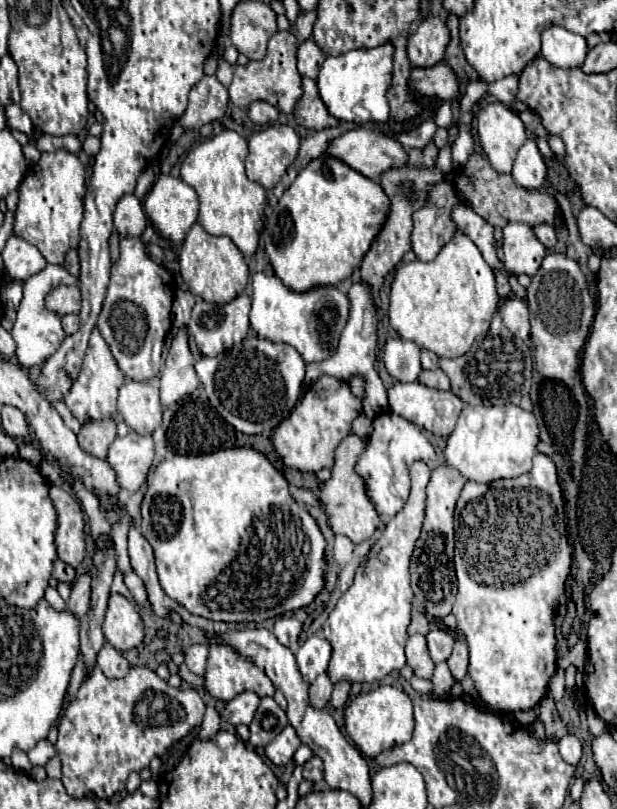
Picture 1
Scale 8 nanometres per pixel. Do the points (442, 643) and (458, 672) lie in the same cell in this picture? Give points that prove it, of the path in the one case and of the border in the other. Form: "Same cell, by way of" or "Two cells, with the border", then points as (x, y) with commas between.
Two cells, with the border (447, 662), (448, 658), (450, 658), (451, 653), (453, 652), (453, 645), (456, 637)

